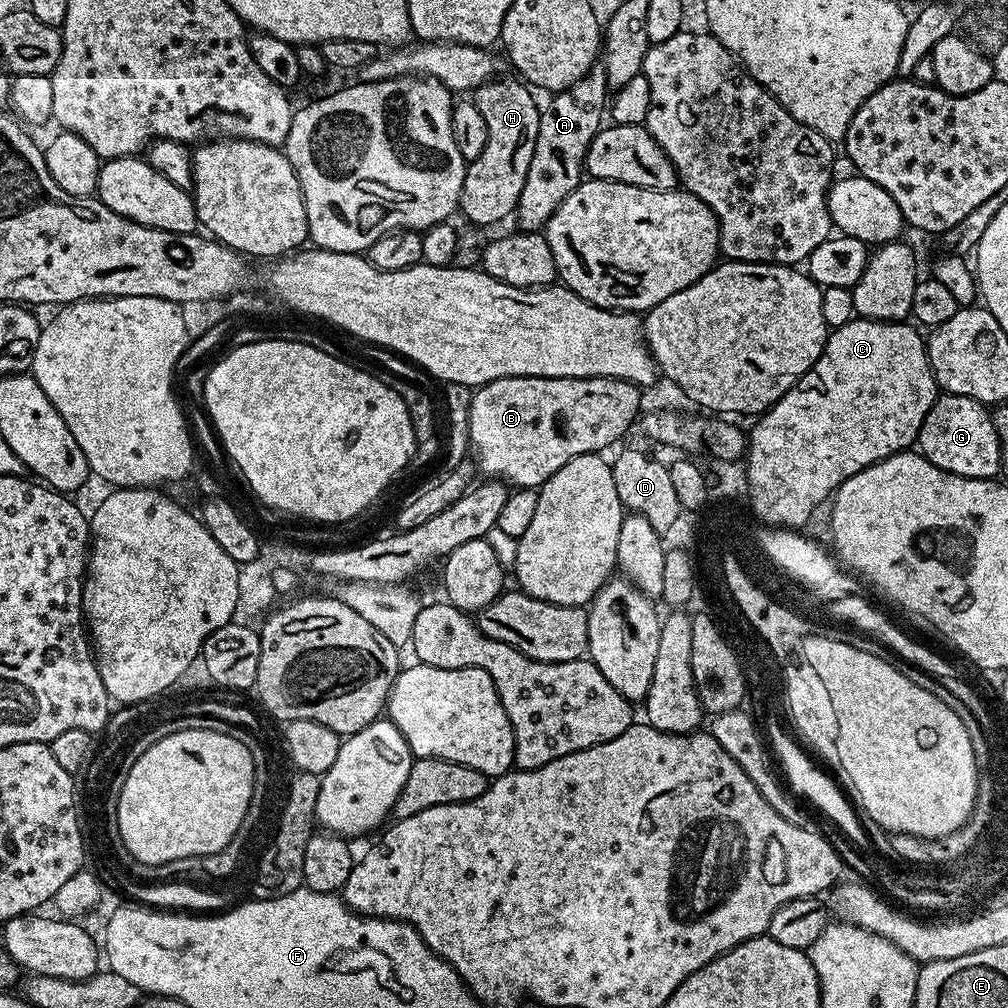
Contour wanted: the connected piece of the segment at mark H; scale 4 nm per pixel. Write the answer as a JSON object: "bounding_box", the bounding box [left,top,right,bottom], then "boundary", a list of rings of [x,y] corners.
{"bounding_box":[459,78,541,226],"boundary":[[[497,78],[475,89],[474,103],[482,110],[482,118],[486,118],[486,150],[478,158],[474,158],[464,169],[464,185],[460,195],[459,211],[464,211],[464,220],[469,224],[485,226],[496,224],[513,215],[516,203],[522,194],[522,186],[526,186],[526,170],[530,170],[530,158],[534,158],[534,142],[538,142],[538,122],[541,105],[536,104],[533,89],[527,83],[516,80]]]}

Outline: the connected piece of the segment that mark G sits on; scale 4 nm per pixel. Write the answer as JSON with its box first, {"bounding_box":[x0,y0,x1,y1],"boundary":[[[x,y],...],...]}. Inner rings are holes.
{"bounding_box":[918,395,1001,480],"boundary":[[[937,395],[934,406],[930,406],[930,414],[926,414],[922,422],[922,430],[918,437],[918,451],[931,464],[955,476],[991,480],[1001,475],[1000,439],[992,421],[992,412],[985,405],[979,404],[973,396]]]}

